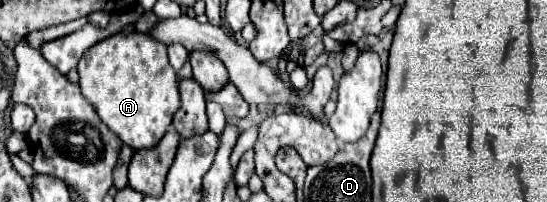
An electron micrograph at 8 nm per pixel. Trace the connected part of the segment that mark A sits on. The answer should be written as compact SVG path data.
M116 33L86 51L86 55L78 63L80 73L80 89L84 97L94 105L100 119L132 149L152 149L166 133L172 115L180 107L180 95L176 85L176 71L168 63L166 45L154 39L148 33Z

